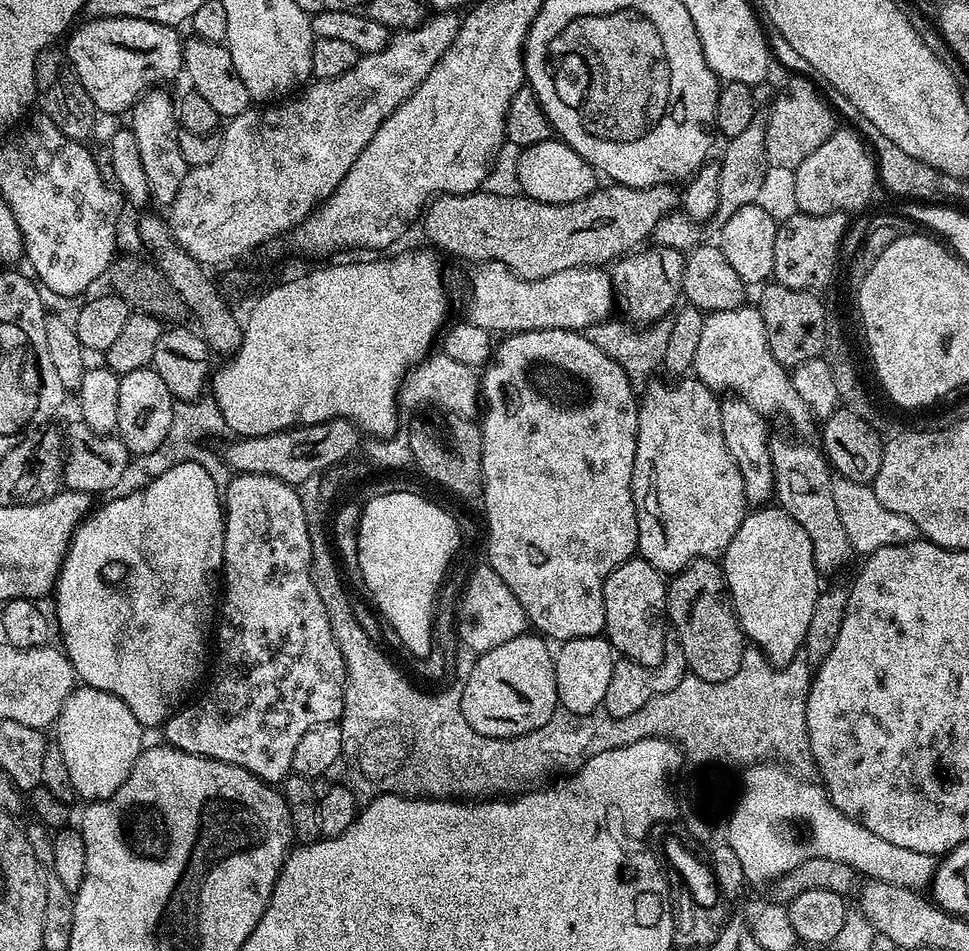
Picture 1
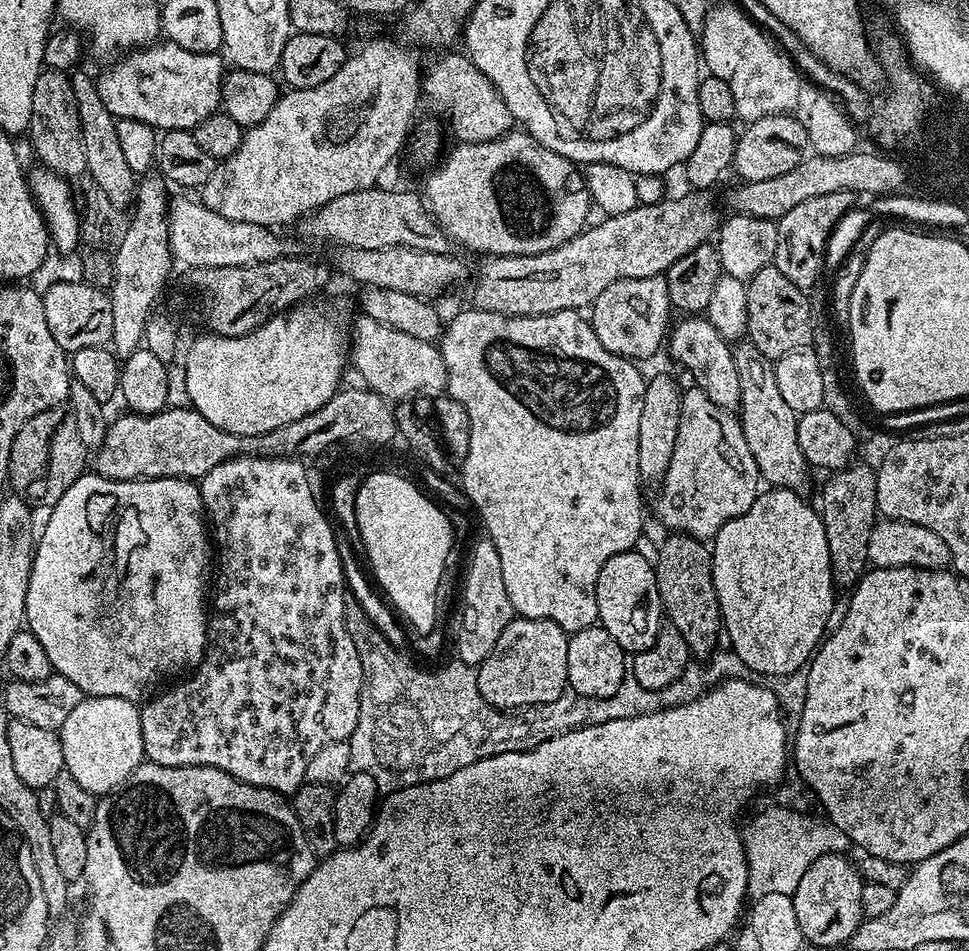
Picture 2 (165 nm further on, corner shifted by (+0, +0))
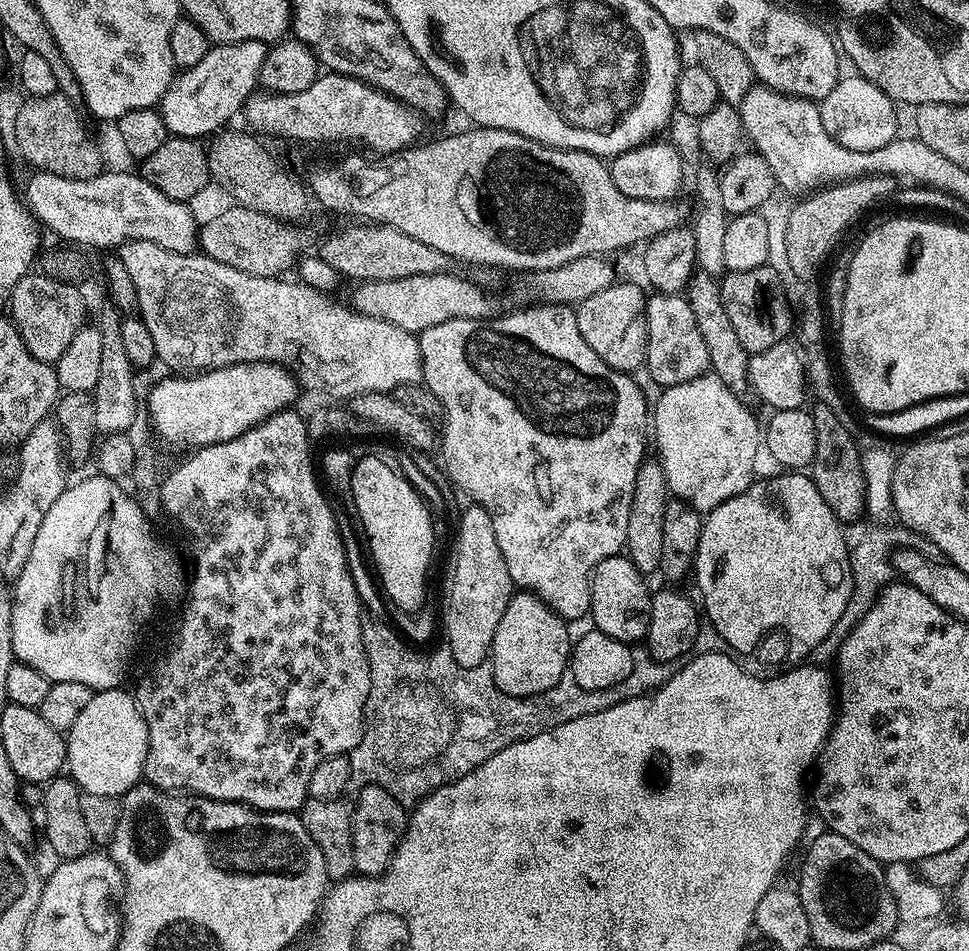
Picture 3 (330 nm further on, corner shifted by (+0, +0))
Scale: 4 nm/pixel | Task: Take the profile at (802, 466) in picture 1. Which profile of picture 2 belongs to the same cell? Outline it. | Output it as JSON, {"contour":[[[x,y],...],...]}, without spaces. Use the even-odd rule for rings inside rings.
{"contour":[[[750,342],[737,343],[732,349],[732,357],[734,366],[738,368],[738,386],[741,387],[738,419],[746,446],[750,446],[750,454],[754,454],[761,481],[774,488],[803,489],[810,466],[798,447],[798,413],[790,410],[790,405],[778,390],[775,363]]]}

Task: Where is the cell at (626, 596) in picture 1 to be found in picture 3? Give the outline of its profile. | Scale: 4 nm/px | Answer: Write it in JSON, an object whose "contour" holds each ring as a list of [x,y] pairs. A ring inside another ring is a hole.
{"contour":[[[627,555],[611,556],[596,564],[596,569],[592,572],[592,611],[590,613],[595,631],[610,634],[610,638],[618,638],[629,646],[647,637],[652,592],[644,580],[647,580],[645,573],[639,572],[634,562],[628,560]]]}

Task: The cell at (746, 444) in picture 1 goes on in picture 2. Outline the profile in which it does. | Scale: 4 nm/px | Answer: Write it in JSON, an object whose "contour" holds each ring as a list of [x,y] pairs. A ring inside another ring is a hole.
{"contour":[[[700,314],[685,315],[677,324],[675,321],[666,337],[666,352],[692,375],[691,383],[701,388],[714,406],[736,410],[740,406],[741,387],[738,386],[738,368],[734,366],[732,349],[733,345]]]}

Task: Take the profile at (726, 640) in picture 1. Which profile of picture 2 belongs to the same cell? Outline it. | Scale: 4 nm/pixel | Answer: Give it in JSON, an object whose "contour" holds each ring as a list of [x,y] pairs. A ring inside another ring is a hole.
{"contour":[[[668,534],[654,555],[660,607],[667,623],[678,626],[686,638],[689,653],[696,658],[707,658],[717,651],[716,639],[722,636],[720,603],[714,590],[712,554],[709,545],[693,536]]]}

